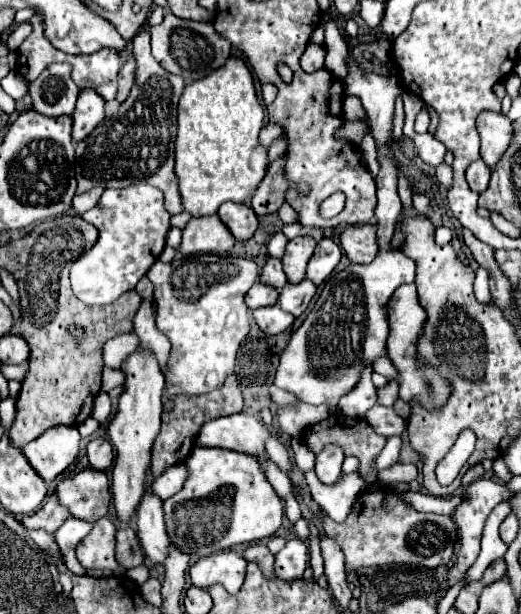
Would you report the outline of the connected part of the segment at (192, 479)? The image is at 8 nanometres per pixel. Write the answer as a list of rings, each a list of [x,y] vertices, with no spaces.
[[[195,447],[187,457],[189,477],[183,489],[163,503],[167,535],[173,545],[177,545],[183,553],[191,555],[191,559],[207,557],[215,551],[229,549],[241,543],[253,543],[275,535],[281,527],[283,519],[283,501],[275,493],[275,489],[265,479],[259,461],[253,455],[229,451],[229,449],[211,449],[211,447]]]

